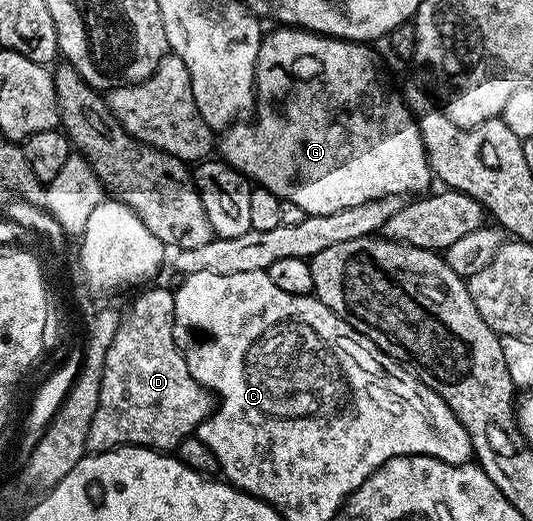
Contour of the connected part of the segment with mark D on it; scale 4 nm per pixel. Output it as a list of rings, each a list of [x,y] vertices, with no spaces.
[[[153,285],[151,288],[144,288],[139,291],[140,294],[132,302],[132,307],[120,319],[120,327],[114,336],[114,340],[110,344],[110,348],[106,352],[106,364],[102,374],[102,392],[98,396],[98,412],[94,412],[94,420],[90,424],[90,432],[86,436],[86,444],[89,451],[94,454],[101,454],[107,450],[114,450],[117,446],[147,446],[150,450],[158,450],[161,452],[175,451],[177,446],[182,444],[182,440],[193,437],[196,430],[204,421],[213,414],[214,411],[214,395],[212,391],[207,390],[204,385],[194,380],[194,376],[190,376],[190,368],[184,359],[184,351],[178,348],[178,344],[174,340],[174,300],[175,293],[171,289],[167,290],[164,286]]]

